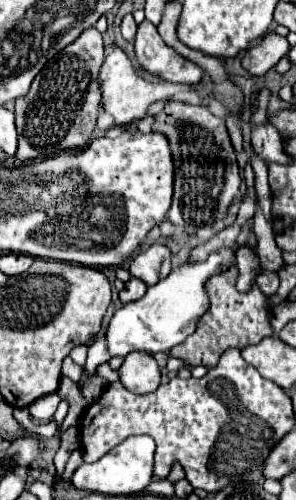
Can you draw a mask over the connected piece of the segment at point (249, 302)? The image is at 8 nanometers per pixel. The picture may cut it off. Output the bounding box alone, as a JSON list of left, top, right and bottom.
[168,263,274,369]

